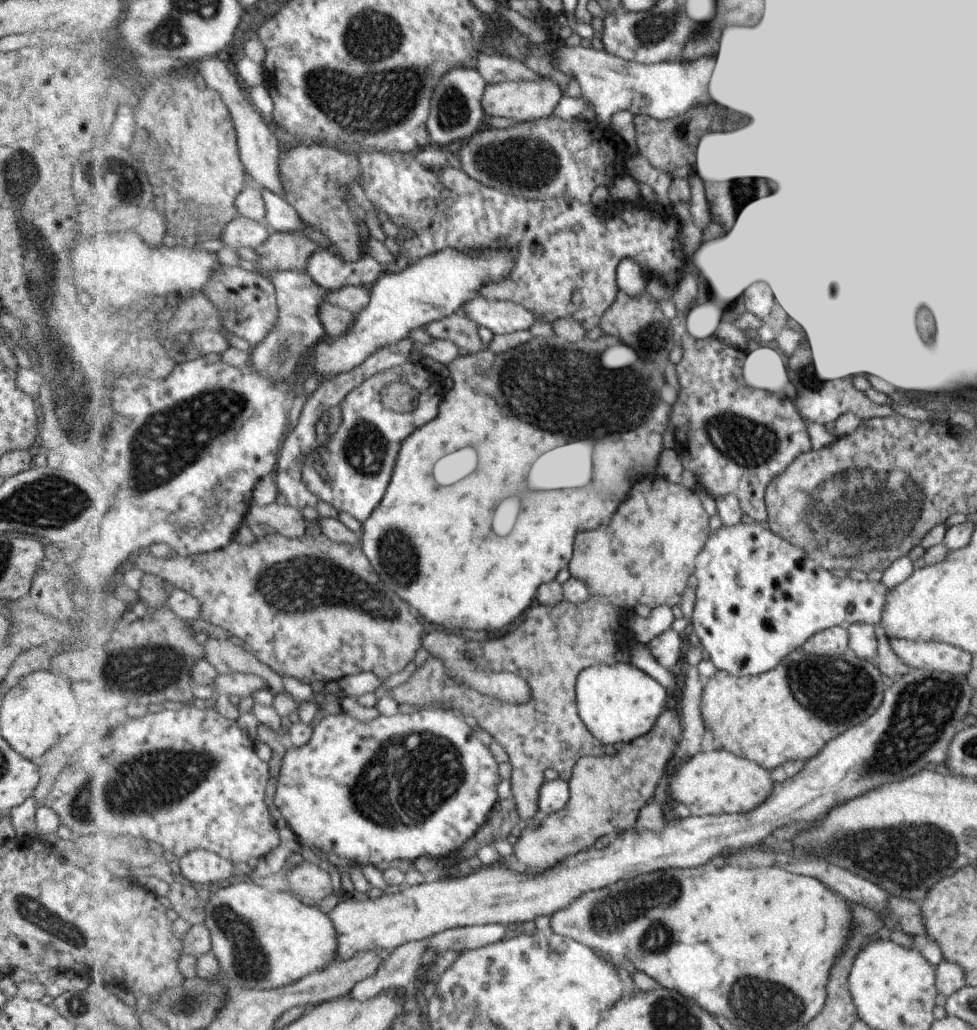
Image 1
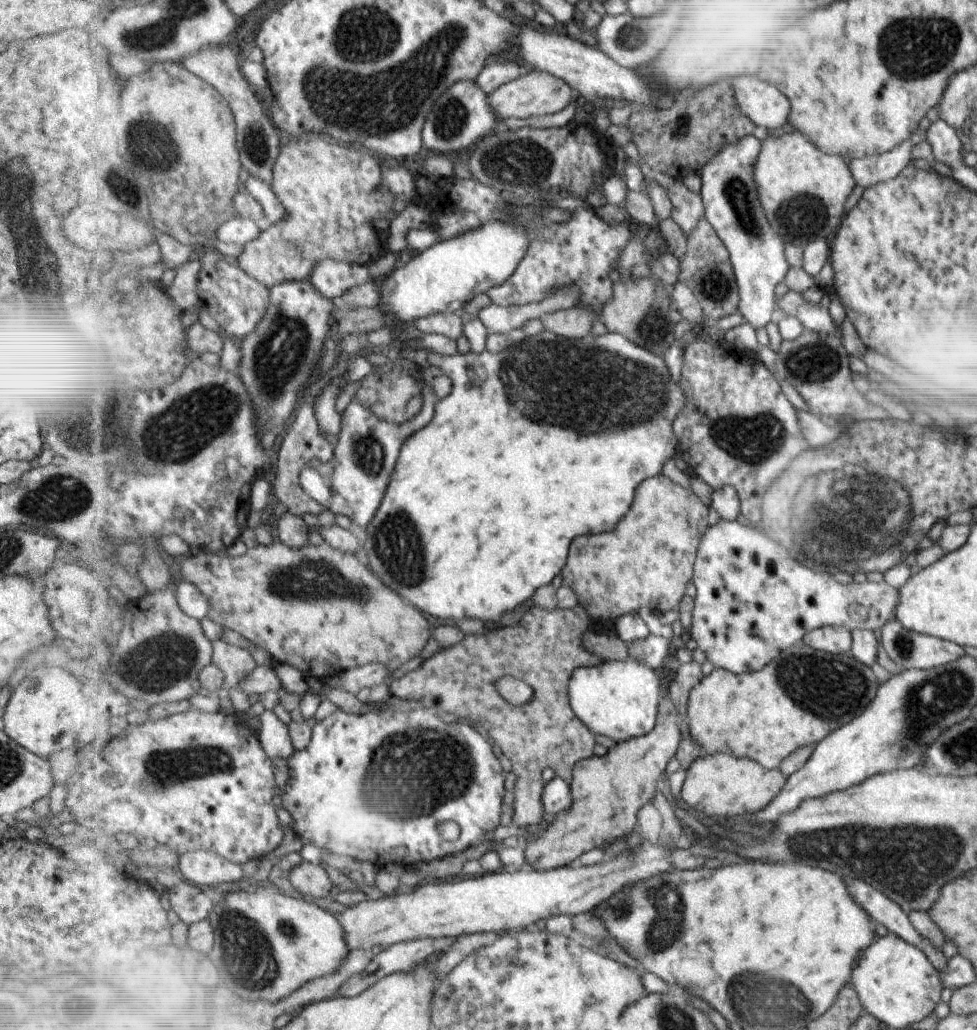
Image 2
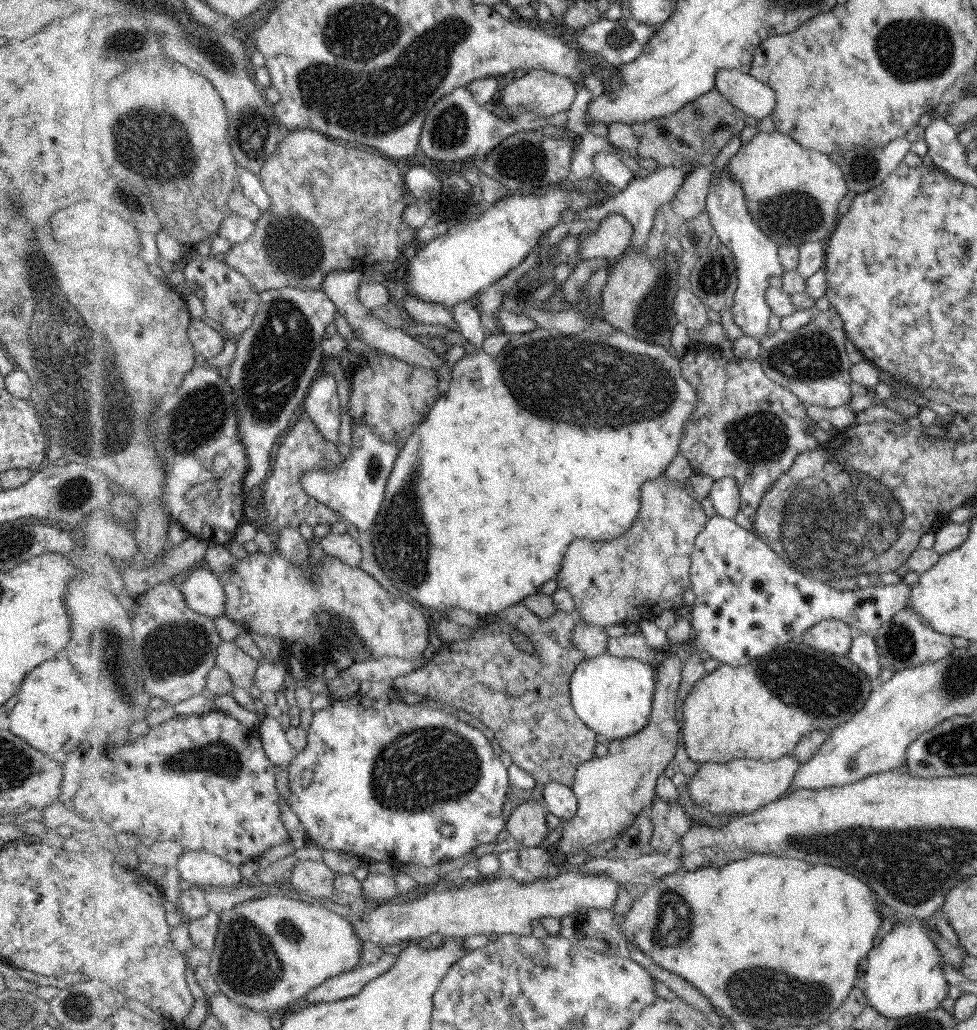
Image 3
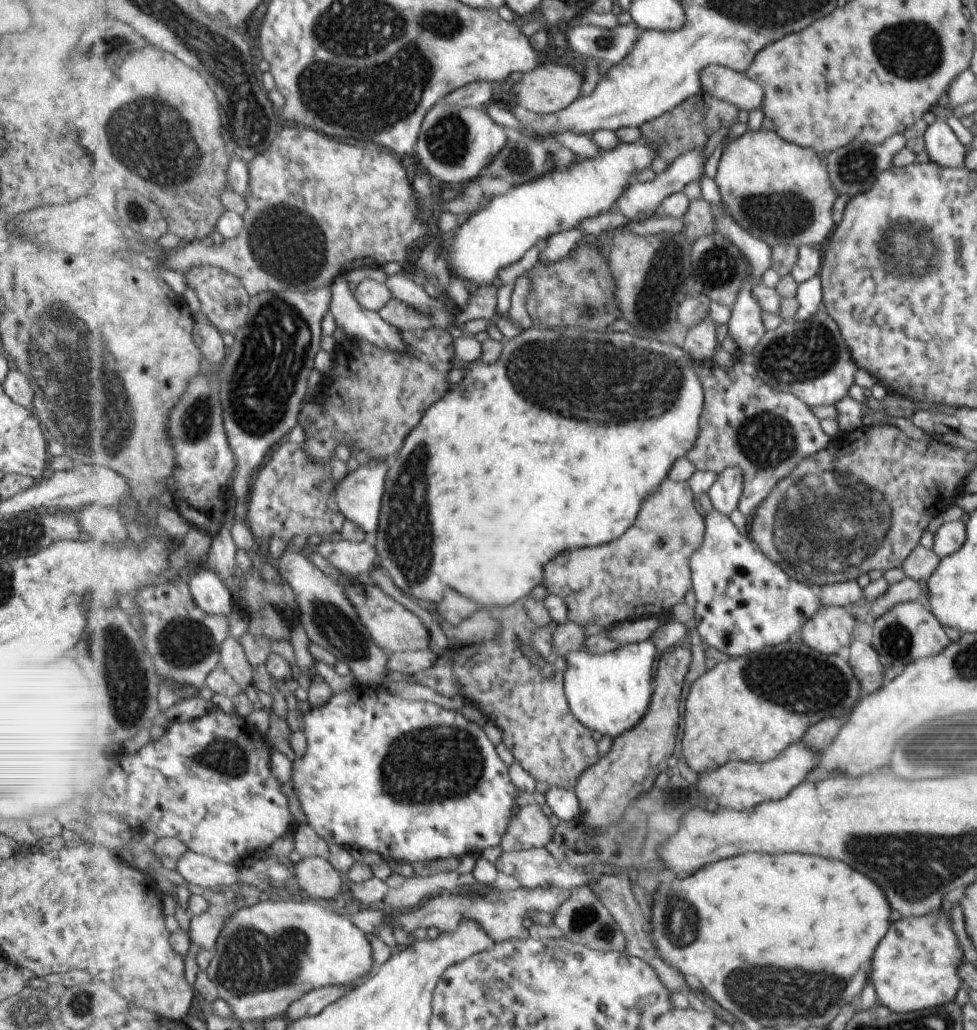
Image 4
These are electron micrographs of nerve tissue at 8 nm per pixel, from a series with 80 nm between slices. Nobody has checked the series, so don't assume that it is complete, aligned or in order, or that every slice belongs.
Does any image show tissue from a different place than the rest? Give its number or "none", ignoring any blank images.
none

